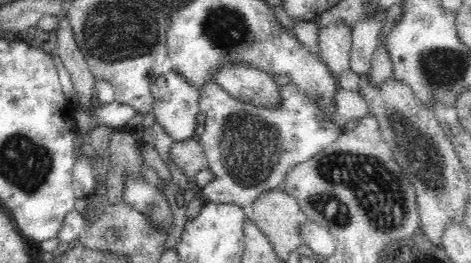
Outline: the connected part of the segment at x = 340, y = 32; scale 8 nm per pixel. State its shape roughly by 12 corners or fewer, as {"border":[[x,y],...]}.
{"border":[[337,20],[319,27],[320,57],[343,90],[359,91],[351,72],[352,30]]}

